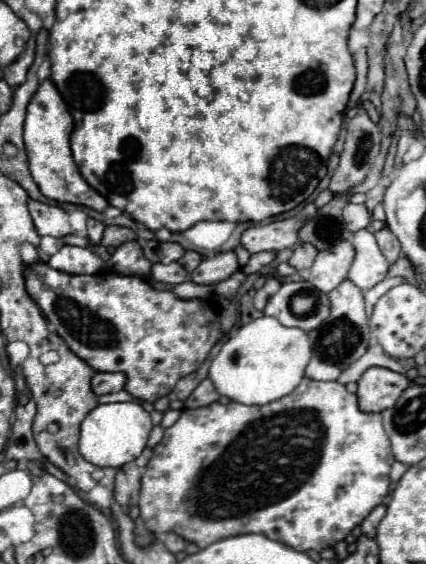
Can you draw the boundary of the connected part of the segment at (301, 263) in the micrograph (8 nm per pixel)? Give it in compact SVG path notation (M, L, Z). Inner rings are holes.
M299 244L299 246L293 250L293 256L289 258L289 264L291 264L295 270L305 270L305 268L311 268L315 256L317 256L317 250L313 248L313 244Z

